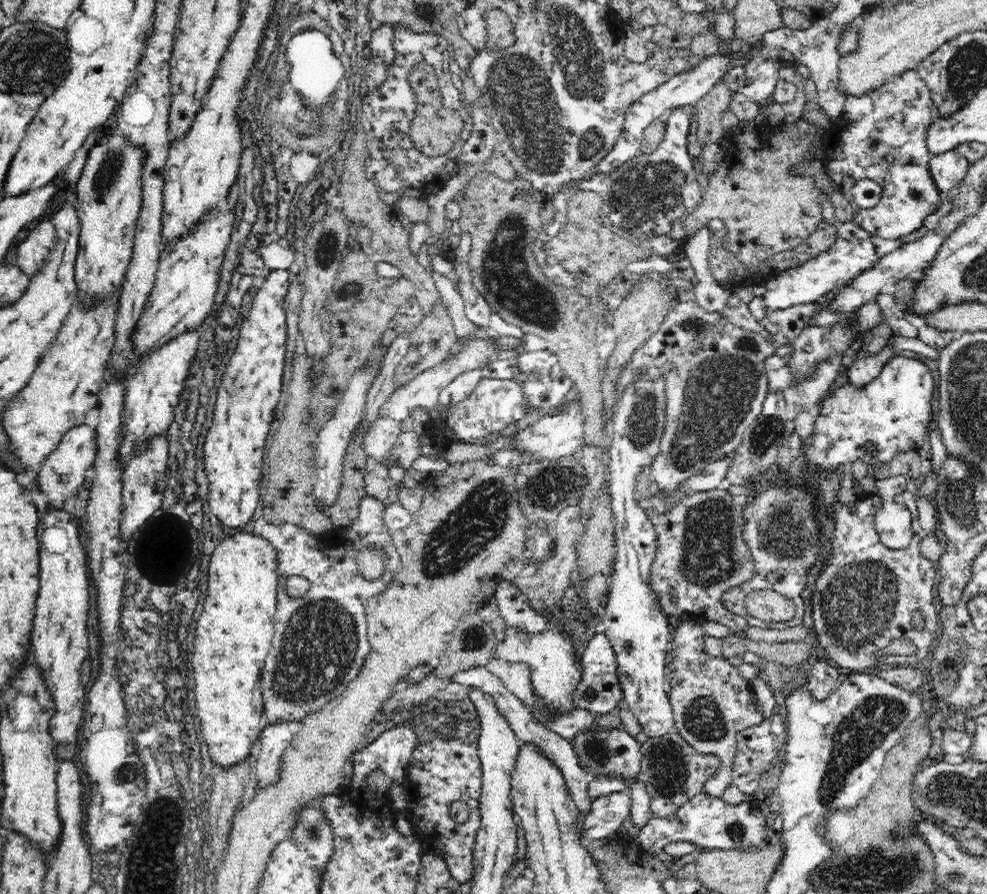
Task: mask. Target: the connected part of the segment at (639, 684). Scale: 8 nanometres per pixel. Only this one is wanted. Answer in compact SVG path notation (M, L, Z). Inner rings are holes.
M653 373L642 378L640 382L628 386L615 405L610 424L613 431L614 444L608 454L607 464L610 471L610 492L612 499L613 516L615 517L615 556L613 559L613 571L609 577L609 590L606 594L605 606L599 616L600 630L610 639L617 658L619 683L623 685L624 706L632 712L639 720L642 730L648 736L660 736L664 732L674 730L674 719L672 707L668 697L668 681L664 660L668 654L668 640L670 640L670 629L666 625L664 611L660 609L658 601L654 599L649 588L648 572L650 562L654 558L656 550L656 533L652 524L648 522L644 509L638 507L634 499L635 477L640 468L651 465L654 456L659 453L659 445L662 439L664 428L664 385L663 382L656 382L651 379Z

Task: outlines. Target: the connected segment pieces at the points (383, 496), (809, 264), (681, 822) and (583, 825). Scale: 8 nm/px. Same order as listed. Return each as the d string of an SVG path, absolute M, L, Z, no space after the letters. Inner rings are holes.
M367 456L366 459L366 493L384 504L392 504L392 502L399 502L398 492L399 487L390 475L388 469L384 464L378 460L374 460L372 456Z
M854 220L839 224L838 227L837 239L828 251L818 254L816 258L808 259L803 265L781 272L764 283L766 292L762 296L754 298L746 307L753 318L762 322L764 318L769 317L777 309L814 303L823 294L842 286L844 282L857 279L881 261L876 244L872 240L873 234L860 228Z
M700 792L690 798L670 817L655 815L642 827L637 840L646 851L662 855L665 846L672 842L690 842L706 850L712 849L747 849L766 842L766 830L763 828L764 818L760 812L752 814L748 802L732 806L710 793Z
M626 791L592 801L589 812L580 818L580 826L576 830L578 841L581 845L590 845L614 832L632 815L631 805L630 793Z

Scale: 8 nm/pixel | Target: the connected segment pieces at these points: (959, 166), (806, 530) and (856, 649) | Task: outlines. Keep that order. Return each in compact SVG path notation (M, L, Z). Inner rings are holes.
M957 149L931 155L931 173L938 188L947 191L956 187L966 176L971 162Z
M798 476L798 480L792 480L792 478L784 478L784 480L769 480L770 484L766 488L753 485L753 493L750 496L750 502L744 505L742 508L742 530L740 530L740 539L744 541L744 545L750 555L752 555L752 563L754 563L754 576L748 578L747 582L734 586L723 594L723 604L725 607L744 617L748 621L748 611L746 611L746 596L753 591L761 589L770 589L780 594L791 598L795 601L797 611L795 617L789 621L782 621L779 623L770 623L769 626L764 628L770 628L774 630L786 630L804 622L804 614L806 614L806 606L804 606L804 598L802 598L802 592L806 590L808 582L810 582L810 570L818 564L818 558L822 560L824 556L824 532L820 530L820 522L818 522L818 510L820 510L820 504L818 504L818 488L814 488L814 482L806 480L806 476Z
M912 487L907 488L905 491L903 491L901 494L896 495L894 498L894 501L896 503L905 504L911 510L912 531L914 532L914 536L911 538L911 543L906 548L903 548L900 550L892 550L891 548L888 548L885 544L882 544L878 531L875 528L875 514L877 513L878 506L881 505L880 497L878 496L878 494L873 494L868 496L866 495L864 498L859 498L855 503L856 509L854 510L854 512L849 510L849 508L846 505L843 505L840 503L837 503L831 506L831 509L829 511L829 516L831 518L835 518L835 529L833 532L833 541L832 541L833 555L831 556L830 559L827 560L826 566L823 568L822 573L817 578L818 580L816 582L816 591L814 591L812 594L813 609L812 609L811 616L813 617L813 624L815 624L815 632L817 632L819 646L822 647L825 650L825 652L839 664L840 670L866 671L867 669L870 669L870 666L874 668L877 668L877 667L880 668L885 666L888 666L888 667L898 666L898 665L903 666L904 664L908 664L908 663L916 664L922 661L923 658L928 655L928 648L930 648L931 646L931 642L933 640L932 634L934 634L934 632L930 630L930 628L934 628L934 622L932 622L932 618L934 618L934 616L930 614L930 612L932 612L930 608L932 608L932 603L936 603L935 602L936 597L930 596L930 592L934 590L934 584L937 584L936 582L937 579L936 579L936 572L935 572L935 564L932 561L929 561L928 559L923 557L920 551L918 550L919 541L922 540L922 538L926 536L928 533L926 532L926 530L923 530L923 528L921 527L921 524L919 523L919 512L917 507L917 500L918 500L917 493L915 489L913 489ZM916 610L920 610L920 612L924 610L924 612L922 612L922 616L926 616L926 622L928 622L928 624L932 624L930 628L928 628L928 626L925 626L925 625L922 626L922 628L918 628L918 626L916 626L916 624L912 622L912 618L914 618L914 614L912 612L916 612ZM900 638L902 638L902 640L910 640L910 642L914 642L914 644L916 644L916 654L914 654L914 656L894 656L892 652L886 652L886 654L881 654L880 657L876 656L876 658L874 659L870 657L870 654L872 654L872 652L876 652L876 650L886 650L886 648L888 648L888 644L890 644L892 640L900 640Z

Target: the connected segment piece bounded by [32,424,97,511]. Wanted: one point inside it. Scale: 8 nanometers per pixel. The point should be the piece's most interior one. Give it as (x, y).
(59, 477)

